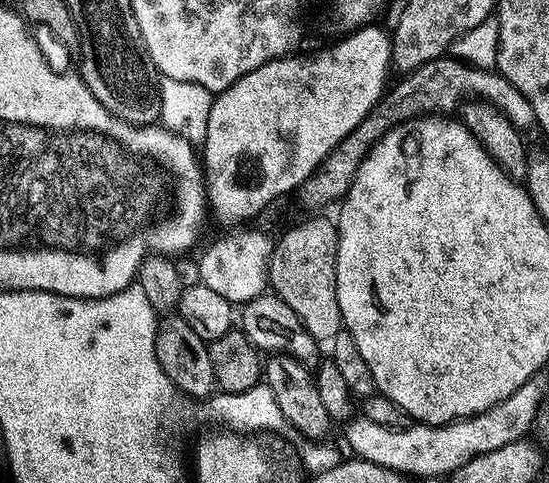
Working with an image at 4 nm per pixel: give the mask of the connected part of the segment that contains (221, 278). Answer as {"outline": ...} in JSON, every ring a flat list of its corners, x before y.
{"outline":[[240,232,212,243,198,262,198,280,233,306,243,306,268,286,273,241,260,232]]}

